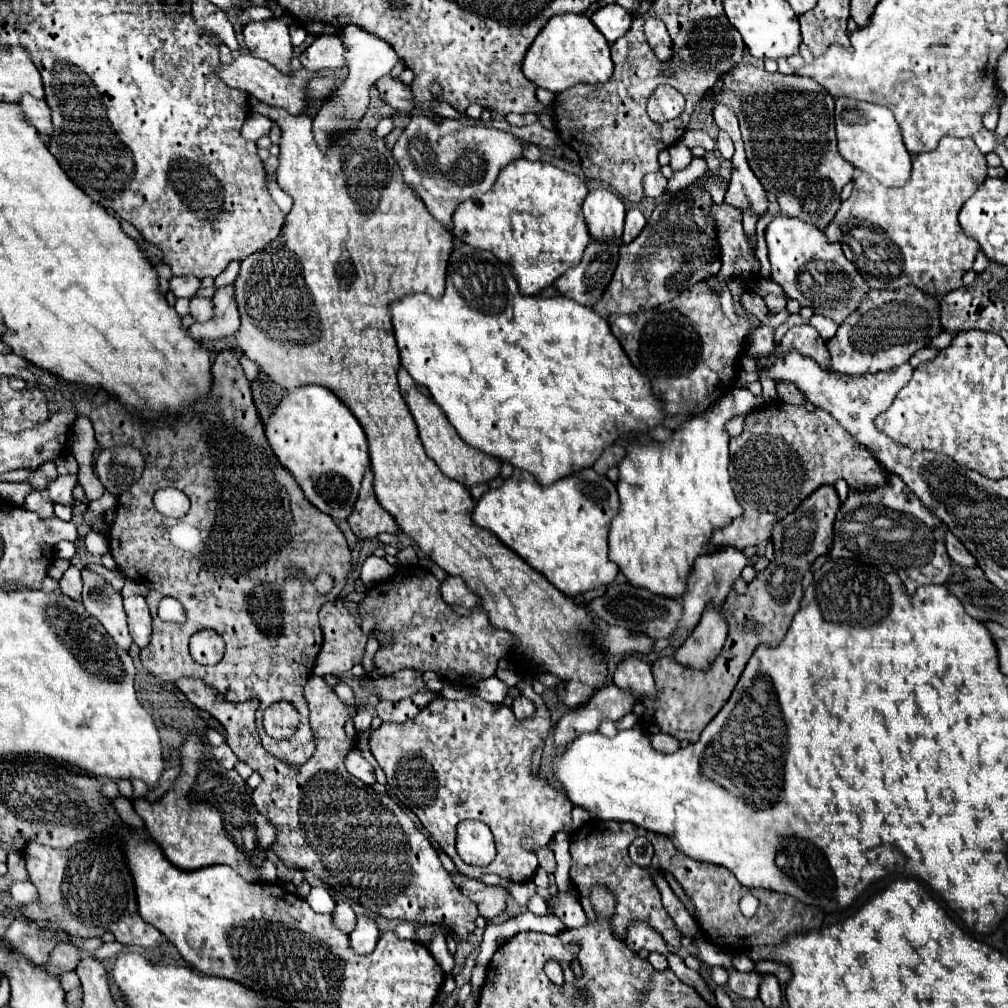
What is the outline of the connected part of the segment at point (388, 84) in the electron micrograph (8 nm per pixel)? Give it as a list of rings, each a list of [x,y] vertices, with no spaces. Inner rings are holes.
[[[387,74],[383,78],[379,78],[375,82],[375,88],[381,96],[381,100],[385,100],[391,108],[395,108],[401,114],[411,114],[415,110],[415,102],[413,102],[413,92],[407,84],[403,84],[399,78]]]

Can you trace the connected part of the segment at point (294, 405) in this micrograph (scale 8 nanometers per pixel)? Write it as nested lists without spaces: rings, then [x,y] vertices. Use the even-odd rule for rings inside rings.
[[[311,384],[291,390],[267,422],[265,436],[315,508],[335,520],[353,512],[361,478],[371,464],[369,444],[359,420],[329,388]]]

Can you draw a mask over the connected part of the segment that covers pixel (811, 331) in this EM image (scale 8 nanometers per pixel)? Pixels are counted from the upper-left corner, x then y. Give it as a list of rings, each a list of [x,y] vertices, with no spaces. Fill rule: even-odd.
[[[801,324],[795,326],[791,330],[787,330],[787,334],[781,340],[781,348],[789,350],[789,348],[797,348],[799,352],[803,352],[805,356],[811,356],[823,370],[831,372],[829,366],[829,352],[825,348],[823,338],[819,336],[819,332],[815,332],[815,328]]]

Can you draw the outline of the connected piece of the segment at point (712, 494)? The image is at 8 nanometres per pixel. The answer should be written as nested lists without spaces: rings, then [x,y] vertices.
[[[733,390],[733,396],[717,400],[705,414],[687,420],[669,442],[633,442],[627,446],[627,456],[619,464],[617,492],[621,498],[619,514],[611,522],[609,530],[609,560],[619,566],[627,582],[645,588],[653,594],[667,598],[681,598],[687,588],[687,576],[693,570],[695,558],[703,554],[719,552],[721,548],[711,546],[711,536],[715,530],[729,526],[735,518],[743,514],[733,488],[729,484],[729,436],[725,432],[725,422],[739,412],[751,412],[757,406],[757,398],[747,390]]]

